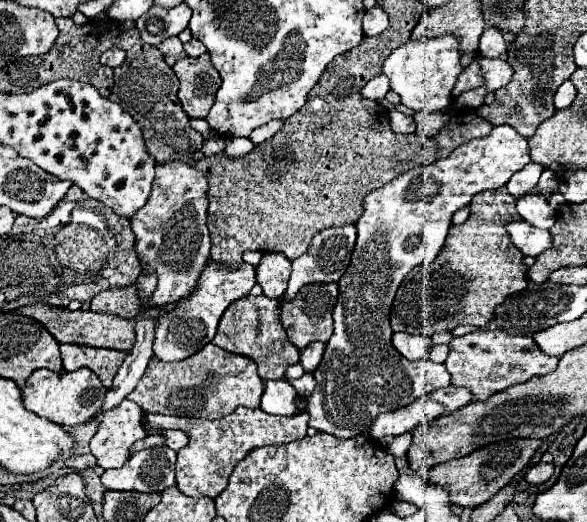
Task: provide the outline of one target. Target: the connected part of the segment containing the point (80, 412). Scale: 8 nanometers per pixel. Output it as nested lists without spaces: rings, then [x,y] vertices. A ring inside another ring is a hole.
[[[41,368],[27,378],[21,390],[23,406],[27,410],[61,426],[77,426],[91,420],[101,410],[105,394],[107,388],[97,380],[97,376],[89,368],[79,368],[75,372],[59,372],[59,374]]]

